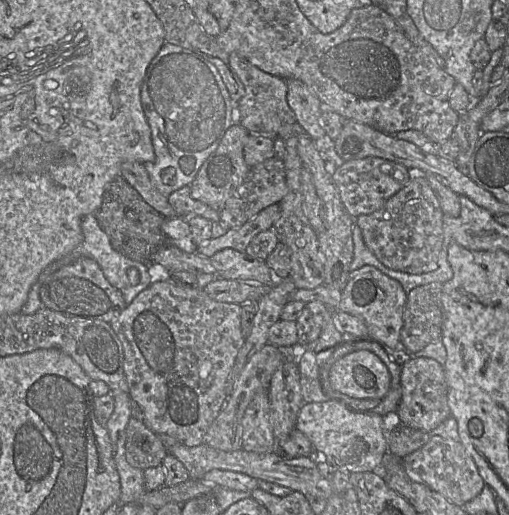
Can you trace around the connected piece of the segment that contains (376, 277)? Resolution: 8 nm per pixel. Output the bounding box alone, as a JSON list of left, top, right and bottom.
[290,265,407,349]

